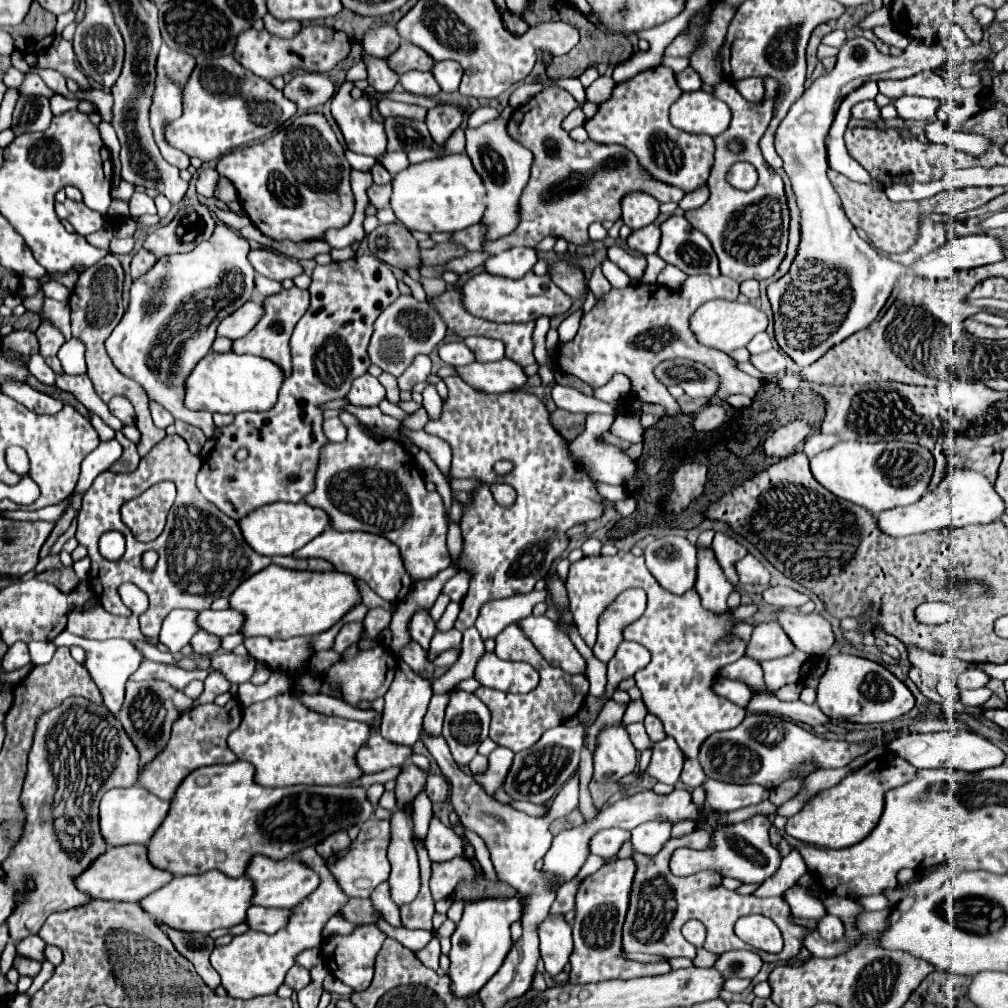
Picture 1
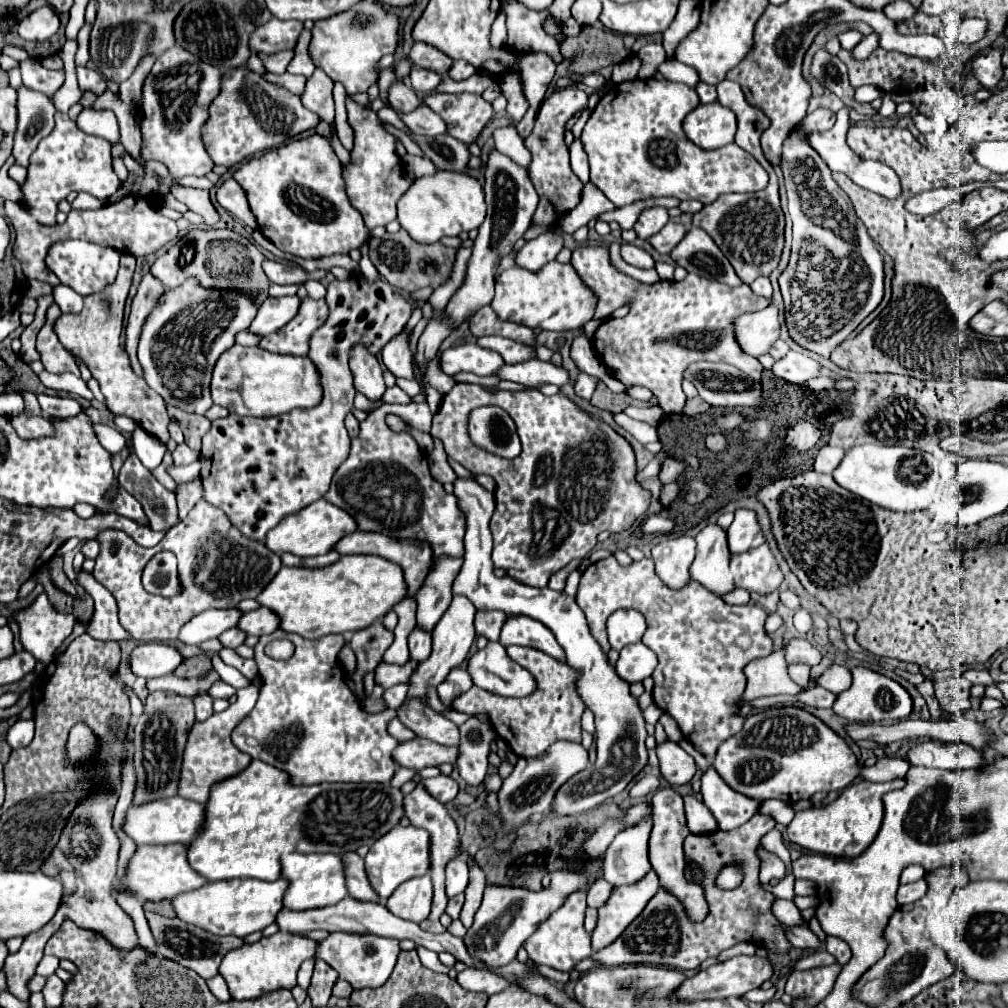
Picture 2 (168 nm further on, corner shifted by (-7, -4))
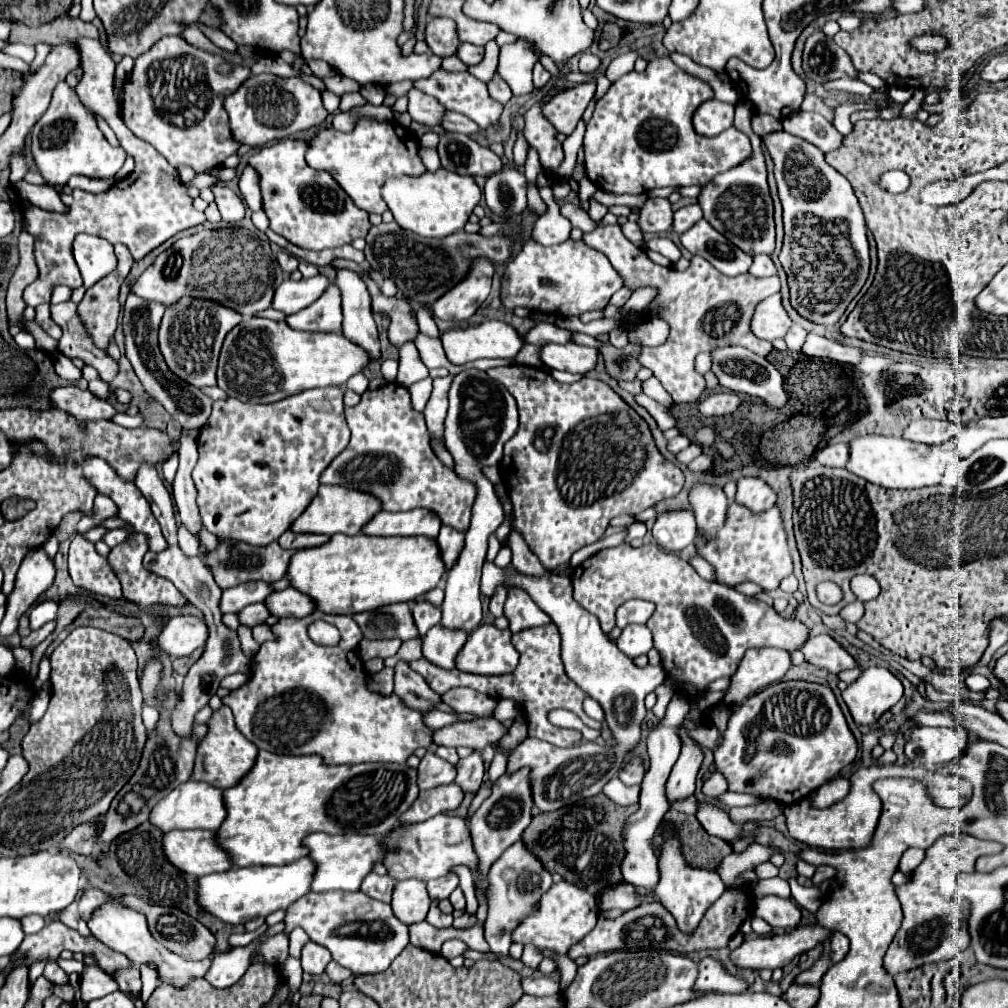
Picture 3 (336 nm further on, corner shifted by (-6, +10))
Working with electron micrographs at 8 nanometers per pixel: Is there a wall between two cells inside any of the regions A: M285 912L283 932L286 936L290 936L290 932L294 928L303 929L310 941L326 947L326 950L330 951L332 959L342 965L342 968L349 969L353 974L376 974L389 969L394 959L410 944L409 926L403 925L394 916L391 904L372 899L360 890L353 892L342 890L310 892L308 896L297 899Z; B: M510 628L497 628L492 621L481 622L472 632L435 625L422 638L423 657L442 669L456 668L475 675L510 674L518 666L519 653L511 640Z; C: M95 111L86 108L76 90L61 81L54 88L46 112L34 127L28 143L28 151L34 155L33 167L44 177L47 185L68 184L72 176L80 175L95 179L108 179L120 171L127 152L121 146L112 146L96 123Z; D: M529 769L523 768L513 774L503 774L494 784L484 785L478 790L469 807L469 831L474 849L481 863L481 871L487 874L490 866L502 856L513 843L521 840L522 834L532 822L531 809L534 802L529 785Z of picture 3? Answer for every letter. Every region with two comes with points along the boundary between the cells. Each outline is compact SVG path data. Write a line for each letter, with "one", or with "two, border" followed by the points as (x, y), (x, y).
A: one
B: two, border (469, 632), (463, 645), (455, 655), (453, 660), (455, 667)
C: one
D: two, border (491, 786), (489, 795), (469, 816)

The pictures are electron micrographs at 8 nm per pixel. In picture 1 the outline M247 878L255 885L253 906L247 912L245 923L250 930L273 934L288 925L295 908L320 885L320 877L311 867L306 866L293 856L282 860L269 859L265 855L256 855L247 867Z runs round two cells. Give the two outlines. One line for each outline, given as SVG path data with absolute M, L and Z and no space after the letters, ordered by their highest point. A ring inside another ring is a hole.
M256 855L247 867L247 878L255 885L253 905L274 908L296 908L320 885L320 877L311 867L306 866L293 856L282 860L269 859L265 855Z
M253 905L247 912L245 923L250 930L273 934L288 925L295 908L284 909Z

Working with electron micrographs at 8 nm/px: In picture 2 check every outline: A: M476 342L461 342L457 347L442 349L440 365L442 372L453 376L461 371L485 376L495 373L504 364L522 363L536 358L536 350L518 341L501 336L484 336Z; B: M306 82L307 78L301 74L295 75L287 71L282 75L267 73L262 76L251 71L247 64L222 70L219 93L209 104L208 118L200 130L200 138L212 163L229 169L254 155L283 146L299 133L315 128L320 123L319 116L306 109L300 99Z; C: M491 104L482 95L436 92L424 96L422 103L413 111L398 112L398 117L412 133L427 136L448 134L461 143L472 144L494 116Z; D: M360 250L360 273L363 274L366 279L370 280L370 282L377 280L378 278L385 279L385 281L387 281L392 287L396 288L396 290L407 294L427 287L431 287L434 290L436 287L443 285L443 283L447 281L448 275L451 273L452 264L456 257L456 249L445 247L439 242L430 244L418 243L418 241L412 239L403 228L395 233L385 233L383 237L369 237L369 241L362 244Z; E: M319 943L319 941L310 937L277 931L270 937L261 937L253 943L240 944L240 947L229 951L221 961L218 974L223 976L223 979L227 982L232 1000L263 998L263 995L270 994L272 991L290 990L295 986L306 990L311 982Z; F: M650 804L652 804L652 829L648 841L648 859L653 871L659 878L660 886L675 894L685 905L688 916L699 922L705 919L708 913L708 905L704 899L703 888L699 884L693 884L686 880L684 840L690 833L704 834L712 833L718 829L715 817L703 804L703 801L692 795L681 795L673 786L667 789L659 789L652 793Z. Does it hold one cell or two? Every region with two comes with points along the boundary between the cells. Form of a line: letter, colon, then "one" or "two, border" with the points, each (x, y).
A: two, border (475, 343), (494, 350), (504, 363)
B: two, border (262, 78), (268, 82), (284, 86), (299, 97)
C: two, border (422, 101), (443, 121), (446, 133)
D: two, border (367, 243), (370, 261), (380, 277)
E: two, border (314, 960), (308, 958), (299, 967), (297, 985)
F: two, border (682, 795), (685, 822), (690, 832)

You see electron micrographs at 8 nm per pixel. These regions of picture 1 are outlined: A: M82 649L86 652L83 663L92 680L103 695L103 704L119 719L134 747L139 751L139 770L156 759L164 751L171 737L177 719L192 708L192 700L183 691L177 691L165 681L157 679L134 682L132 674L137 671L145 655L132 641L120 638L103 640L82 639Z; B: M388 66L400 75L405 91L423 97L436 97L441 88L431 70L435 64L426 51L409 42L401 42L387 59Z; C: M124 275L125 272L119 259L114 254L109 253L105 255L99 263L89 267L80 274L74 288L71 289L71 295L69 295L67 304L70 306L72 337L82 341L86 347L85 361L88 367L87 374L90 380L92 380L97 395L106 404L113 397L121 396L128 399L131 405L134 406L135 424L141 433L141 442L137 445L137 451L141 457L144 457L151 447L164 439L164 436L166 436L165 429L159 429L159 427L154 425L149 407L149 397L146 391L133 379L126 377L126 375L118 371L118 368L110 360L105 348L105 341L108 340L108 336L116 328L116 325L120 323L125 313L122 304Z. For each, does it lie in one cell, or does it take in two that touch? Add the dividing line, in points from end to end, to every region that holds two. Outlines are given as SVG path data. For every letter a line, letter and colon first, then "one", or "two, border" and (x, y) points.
A: two, border (130, 680), (124, 685), (124, 698), (117, 717)
B: two, border (430, 71), (411, 69), (400, 75)
C: one

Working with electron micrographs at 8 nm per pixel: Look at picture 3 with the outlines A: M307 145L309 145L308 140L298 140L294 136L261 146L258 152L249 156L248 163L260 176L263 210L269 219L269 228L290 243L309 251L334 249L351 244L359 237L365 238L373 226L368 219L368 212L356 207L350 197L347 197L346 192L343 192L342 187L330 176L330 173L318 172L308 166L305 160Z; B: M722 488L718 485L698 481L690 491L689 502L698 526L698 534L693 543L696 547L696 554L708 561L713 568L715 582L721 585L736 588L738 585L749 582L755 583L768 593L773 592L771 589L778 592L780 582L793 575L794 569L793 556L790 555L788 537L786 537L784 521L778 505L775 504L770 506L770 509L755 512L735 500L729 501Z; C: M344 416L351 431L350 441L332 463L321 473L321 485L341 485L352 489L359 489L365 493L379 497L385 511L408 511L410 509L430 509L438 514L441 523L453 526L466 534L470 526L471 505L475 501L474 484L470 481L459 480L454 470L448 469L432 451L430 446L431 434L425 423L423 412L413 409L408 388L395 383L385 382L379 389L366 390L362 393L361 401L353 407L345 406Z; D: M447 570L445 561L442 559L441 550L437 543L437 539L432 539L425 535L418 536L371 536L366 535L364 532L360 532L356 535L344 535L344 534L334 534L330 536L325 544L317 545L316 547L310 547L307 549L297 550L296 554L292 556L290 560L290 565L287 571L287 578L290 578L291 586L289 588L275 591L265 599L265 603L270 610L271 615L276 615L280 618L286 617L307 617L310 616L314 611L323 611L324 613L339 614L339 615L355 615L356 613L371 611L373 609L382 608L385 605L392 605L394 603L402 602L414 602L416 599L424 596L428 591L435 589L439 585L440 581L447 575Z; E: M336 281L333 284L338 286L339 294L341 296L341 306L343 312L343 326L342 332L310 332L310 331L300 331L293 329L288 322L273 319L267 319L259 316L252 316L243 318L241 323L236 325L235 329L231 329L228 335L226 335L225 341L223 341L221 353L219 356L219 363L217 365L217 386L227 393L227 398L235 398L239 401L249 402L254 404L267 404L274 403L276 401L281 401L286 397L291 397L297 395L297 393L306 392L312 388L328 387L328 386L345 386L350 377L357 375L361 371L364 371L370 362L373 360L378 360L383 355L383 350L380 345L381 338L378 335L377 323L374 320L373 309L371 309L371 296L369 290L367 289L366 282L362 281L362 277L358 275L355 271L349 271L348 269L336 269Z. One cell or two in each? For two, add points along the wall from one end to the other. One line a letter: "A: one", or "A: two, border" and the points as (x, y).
A: one
B: two, border (729, 501), (726, 504), (721, 528), (715, 535), (707, 538), (698, 533)
C: one
D: two, border (290, 586), (294, 586), (307, 594), (316, 603), (317, 609)
E: two, border (340, 332), (359, 344), (372, 360)

